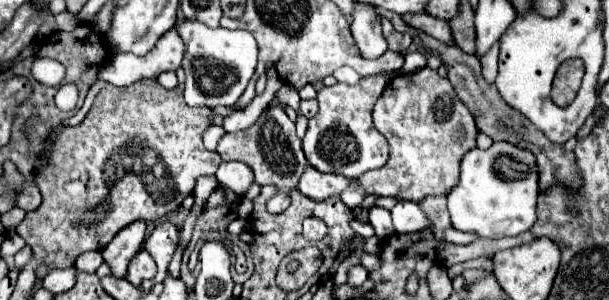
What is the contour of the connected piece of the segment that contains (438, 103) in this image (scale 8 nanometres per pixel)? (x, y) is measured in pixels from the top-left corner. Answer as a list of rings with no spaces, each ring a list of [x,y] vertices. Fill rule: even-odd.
[[[422,68],[418,72],[392,78],[374,106],[374,126],[388,140],[390,158],[382,168],[364,172],[354,184],[350,184],[350,188],[340,194],[344,204],[350,208],[360,206],[366,196],[390,196],[410,202],[422,202],[428,196],[448,196],[458,184],[462,156],[468,150],[476,148],[478,128],[474,124],[474,118],[470,116],[470,110],[458,100],[448,78],[440,78],[438,72],[432,68]]]

